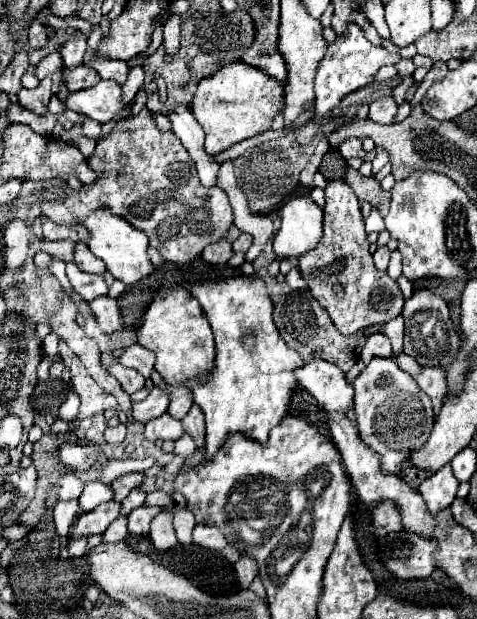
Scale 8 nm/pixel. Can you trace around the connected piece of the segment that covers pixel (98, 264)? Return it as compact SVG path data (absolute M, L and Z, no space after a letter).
M78 242L78 244L76 244L74 258L76 258L76 260L74 260L74 264L76 264L80 270L104 276L104 272L106 272L106 266L104 266L104 262L102 262L100 258L96 258L96 256L90 252L88 244L84 244L84 242Z

